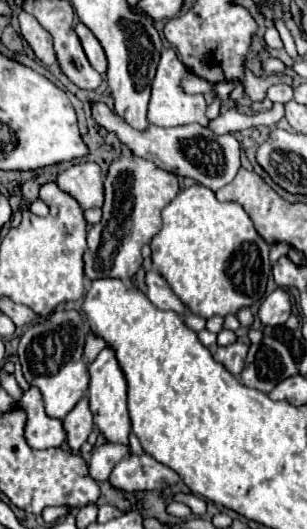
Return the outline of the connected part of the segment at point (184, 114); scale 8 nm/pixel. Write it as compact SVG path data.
M168 48L162 52L160 64L158 64L158 72L156 78L152 82L152 98L150 98L150 106L148 106L148 122L156 124L156 126L178 126L178 124L192 124L198 122L202 126L208 126L210 120L206 116L206 100L202 94L186 94L182 90L182 78L186 78L190 74L190 70L186 70L186 66L182 64L182 60L178 58L174 48Z

